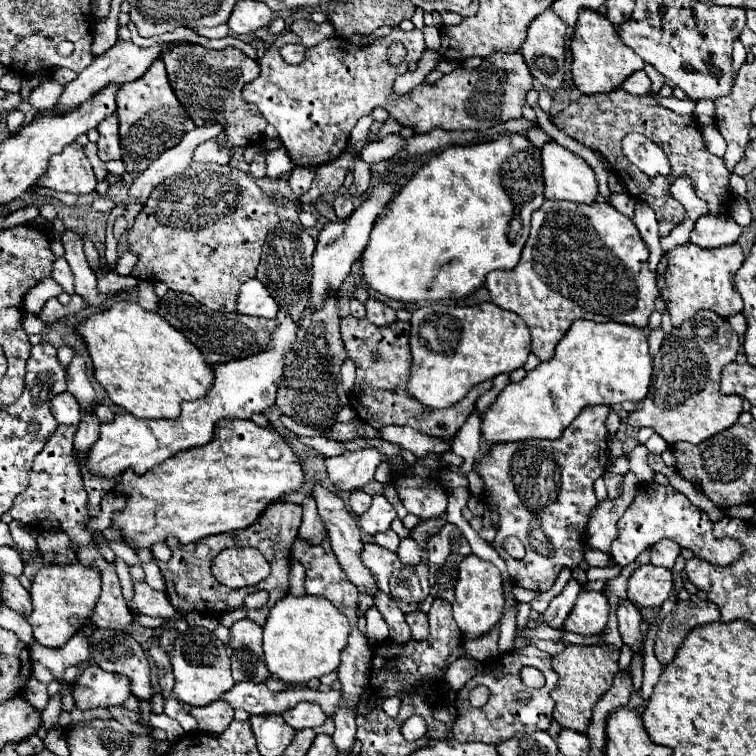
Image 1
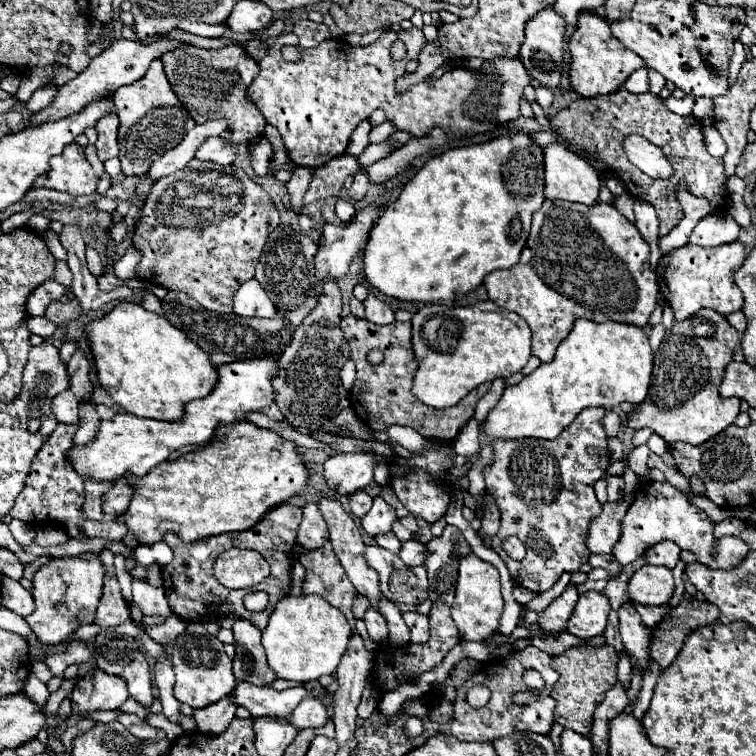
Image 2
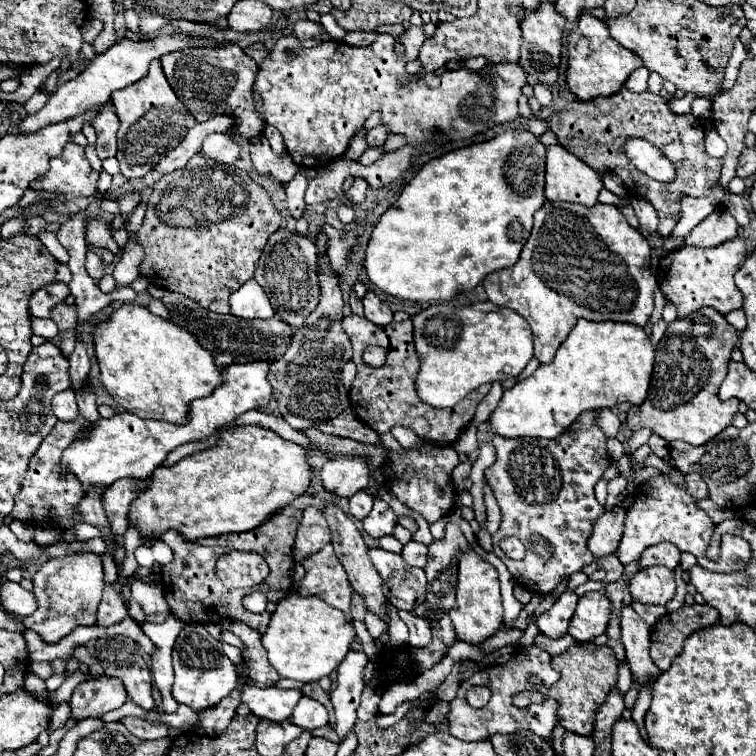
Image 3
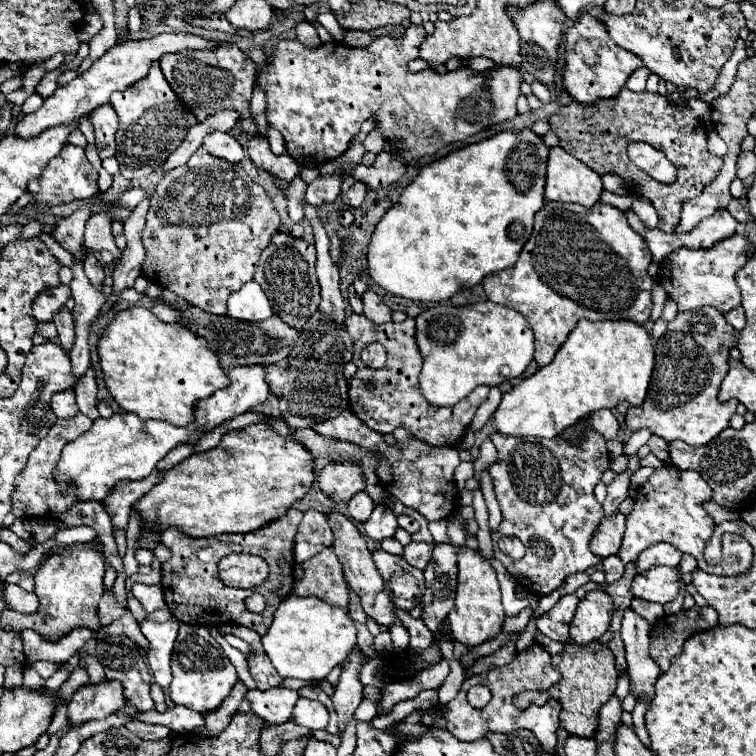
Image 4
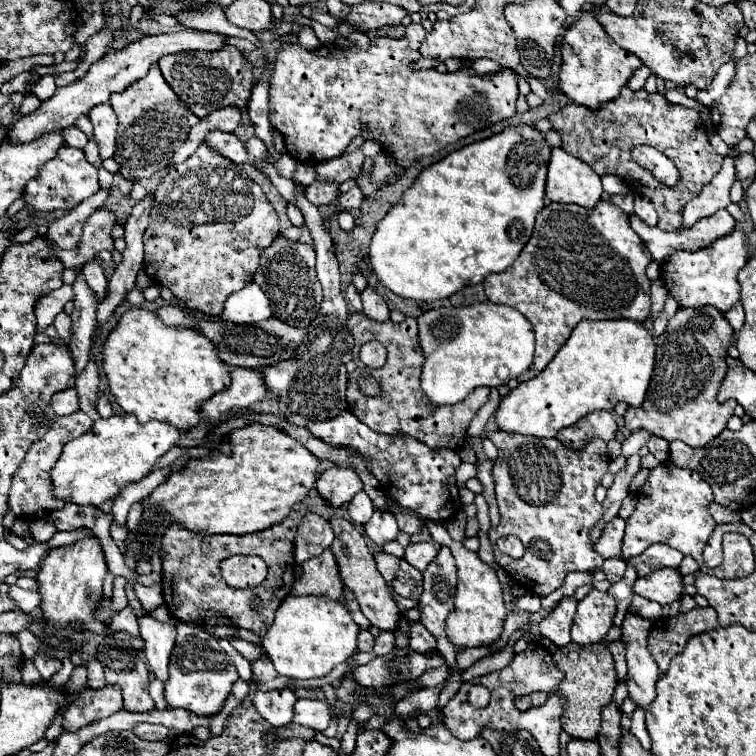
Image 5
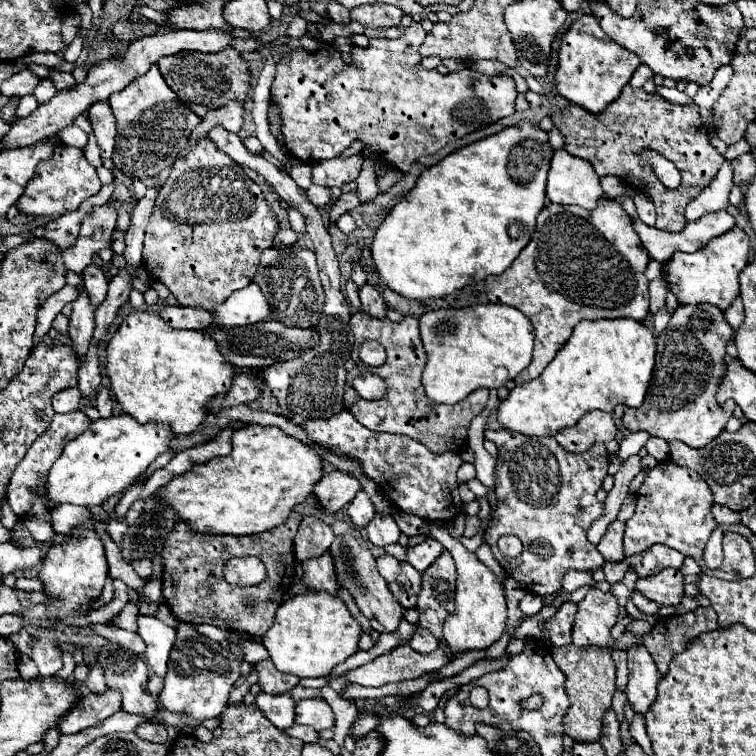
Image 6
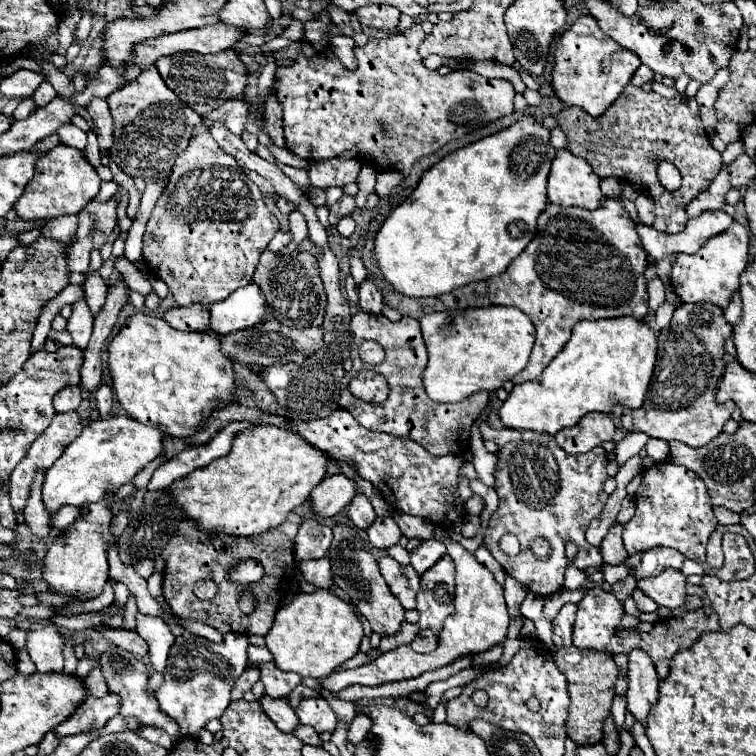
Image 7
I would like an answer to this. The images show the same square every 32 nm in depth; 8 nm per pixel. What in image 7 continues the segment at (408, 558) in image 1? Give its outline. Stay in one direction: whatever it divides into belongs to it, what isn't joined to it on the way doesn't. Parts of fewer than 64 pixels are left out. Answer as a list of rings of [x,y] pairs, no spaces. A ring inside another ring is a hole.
[[[436,538],[424,540],[418,550],[410,552],[412,568],[414,568],[418,574],[422,574],[422,572],[426,572],[428,568],[432,568],[432,566],[436,564],[436,560],[440,560],[440,558],[446,556],[446,554],[448,554],[448,550],[446,550],[446,546],[444,546],[440,540],[436,540]]]

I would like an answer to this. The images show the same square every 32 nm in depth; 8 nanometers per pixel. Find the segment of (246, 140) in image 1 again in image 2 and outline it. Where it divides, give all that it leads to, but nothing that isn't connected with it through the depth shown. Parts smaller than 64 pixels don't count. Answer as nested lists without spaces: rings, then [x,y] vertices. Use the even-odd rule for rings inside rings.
[[[230,44],[220,50],[206,50],[198,46],[182,46],[176,48],[162,58],[166,78],[176,92],[178,100],[196,120],[196,124],[204,124],[212,118],[226,118],[230,122],[232,142],[254,142],[264,134],[266,120],[260,116],[260,110],[248,100],[248,86],[258,76],[260,68],[254,58],[250,58],[240,46]]]

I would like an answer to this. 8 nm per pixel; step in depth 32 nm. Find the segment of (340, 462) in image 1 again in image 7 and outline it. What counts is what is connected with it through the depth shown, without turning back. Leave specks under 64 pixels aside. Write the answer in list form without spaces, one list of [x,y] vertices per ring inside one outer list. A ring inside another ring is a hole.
[[[344,474],[326,476],[310,494],[310,510],[320,518],[338,514],[356,494],[356,484]]]

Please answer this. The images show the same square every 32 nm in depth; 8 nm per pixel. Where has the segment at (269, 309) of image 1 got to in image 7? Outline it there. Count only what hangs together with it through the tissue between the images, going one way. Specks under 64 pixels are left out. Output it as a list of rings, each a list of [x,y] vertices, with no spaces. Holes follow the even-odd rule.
[[[250,282],[234,290],[226,300],[212,304],[208,330],[220,336],[254,326],[266,312],[266,302],[260,288]]]

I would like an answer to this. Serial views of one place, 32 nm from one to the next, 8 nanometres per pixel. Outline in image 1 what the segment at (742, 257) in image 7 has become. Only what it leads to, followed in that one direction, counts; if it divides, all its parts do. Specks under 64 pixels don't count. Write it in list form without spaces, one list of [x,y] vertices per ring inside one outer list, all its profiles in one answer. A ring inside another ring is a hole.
[[[688,242],[664,254],[656,268],[656,278],[658,278],[660,296],[666,302],[666,308],[670,310],[672,324],[680,326],[698,310],[714,310],[722,318],[742,312],[742,296],[740,292],[736,292],[734,286],[734,272],[742,266],[742,262],[744,262],[744,252],[740,244],[704,250]]]

